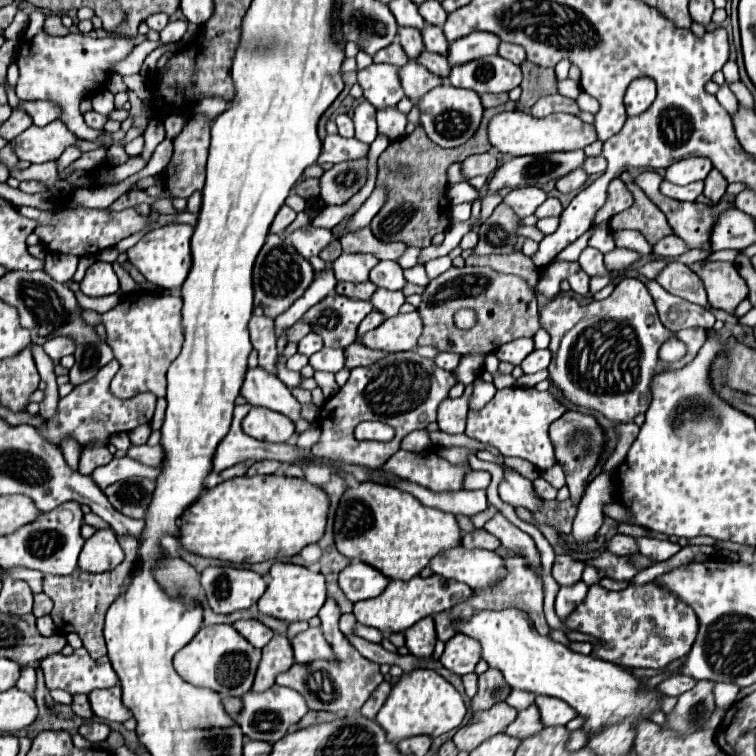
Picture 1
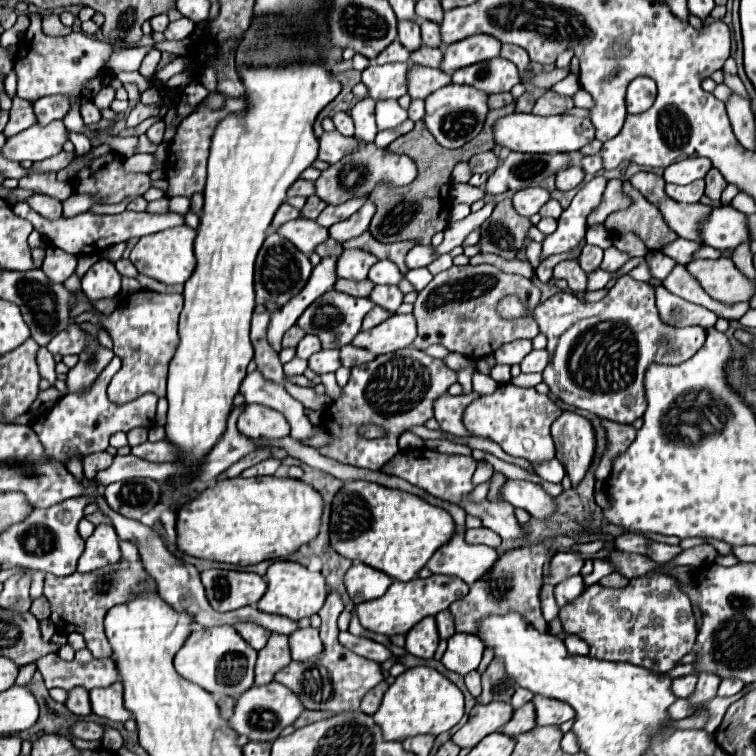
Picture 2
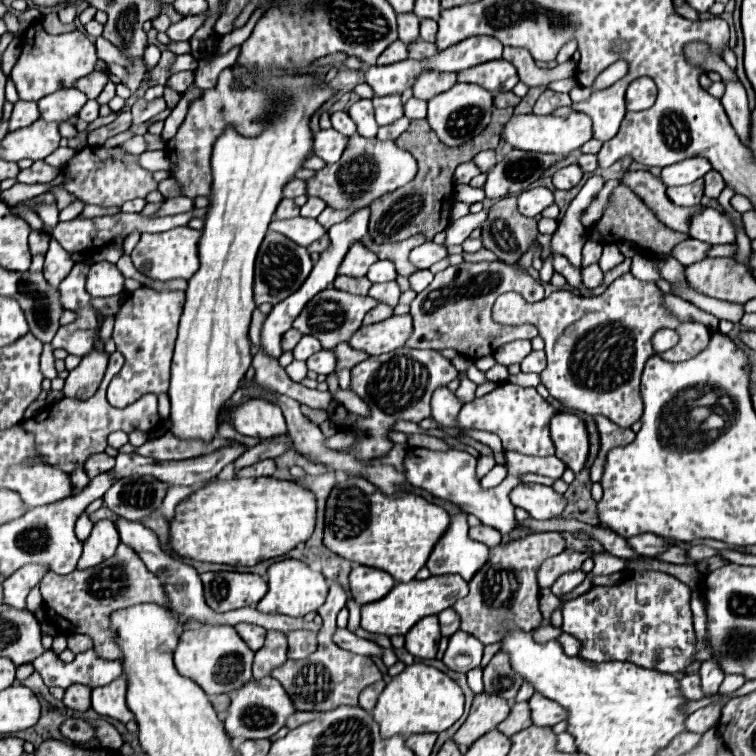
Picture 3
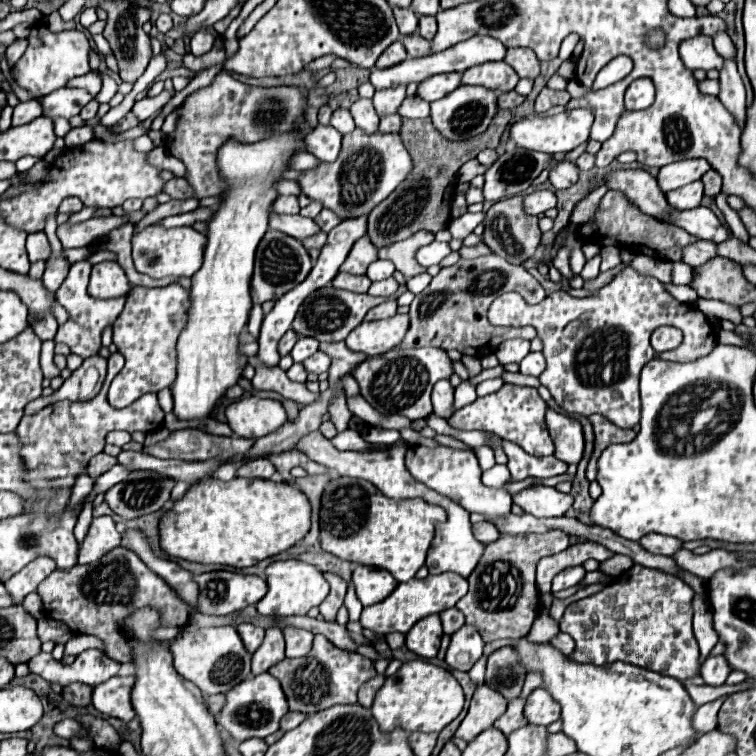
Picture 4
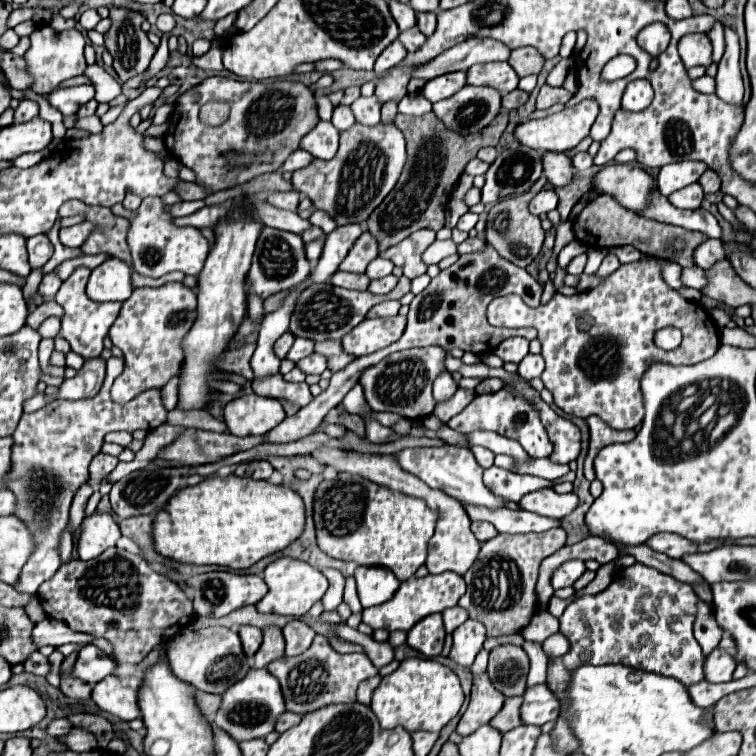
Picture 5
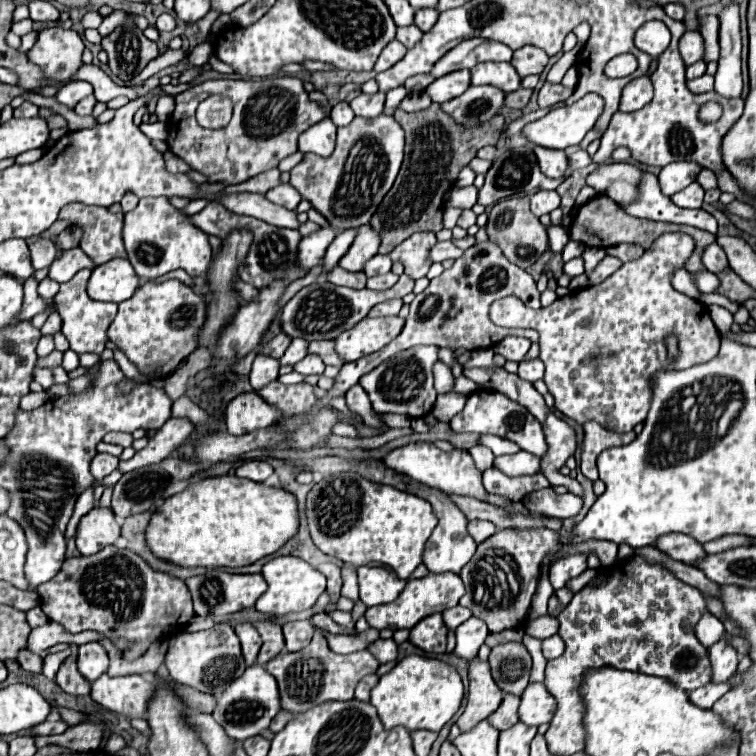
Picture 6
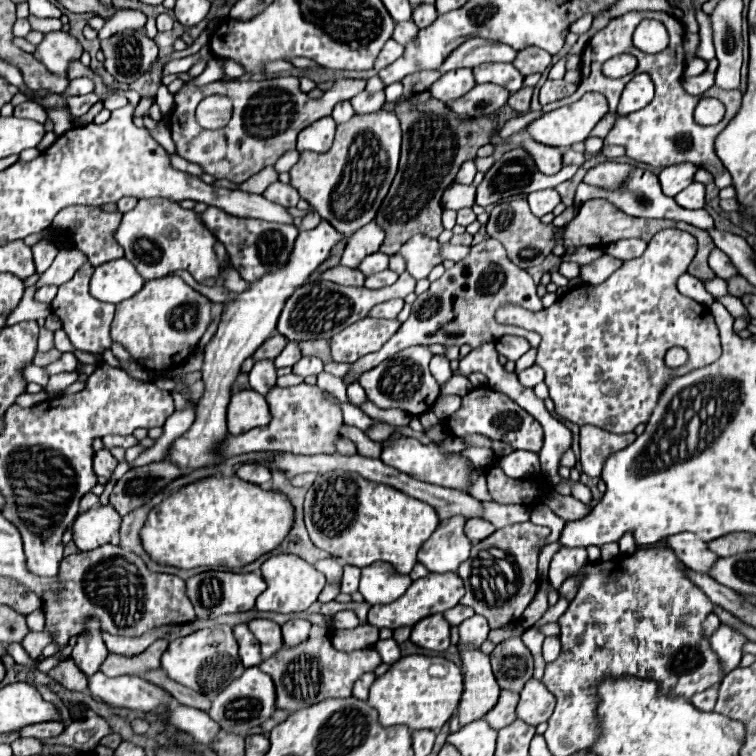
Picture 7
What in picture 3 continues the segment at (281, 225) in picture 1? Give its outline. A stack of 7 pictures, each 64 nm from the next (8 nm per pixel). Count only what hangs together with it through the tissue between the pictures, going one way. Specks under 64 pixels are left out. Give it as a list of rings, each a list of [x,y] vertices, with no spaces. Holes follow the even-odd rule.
[[[284,198],[284,200],[280,202],[280,206],[276,208],[276,214],[274,214],[274,218],[276,218],[276,220],[296,218],[296,216],[300,216],[300,208],[298,208],[290,198]]]

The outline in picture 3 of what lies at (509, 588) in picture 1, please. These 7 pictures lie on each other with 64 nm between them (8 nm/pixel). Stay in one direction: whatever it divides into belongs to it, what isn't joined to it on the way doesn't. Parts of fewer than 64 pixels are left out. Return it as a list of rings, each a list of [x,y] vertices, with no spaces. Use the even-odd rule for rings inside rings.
[[[560,532],[530,534],[504,546],[498,544],[490,550],[492,558],[470,580],[470,594],[452,606],[460,616],[460,630],[476,636],[484,644],[494,644],[500,640],[500,622],[504,620],[514,620],[524,632],[530,632],[542,624],[542,614],[538,608],[538,568],[544,560],[564,552],[564,538]]]

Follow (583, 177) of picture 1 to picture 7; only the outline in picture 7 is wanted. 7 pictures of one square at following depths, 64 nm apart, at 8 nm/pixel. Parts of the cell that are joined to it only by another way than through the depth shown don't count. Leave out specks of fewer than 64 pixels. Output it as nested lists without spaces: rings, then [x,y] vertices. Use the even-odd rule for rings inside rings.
[[[532,138],[524,140],[522,148],[528,150],[528,154],[534,158],[534,162],[536,162],[536,166],[538,166],[538,170],[542,174],[548,174],[548,176],[558,174],[562,170],[562,166],[564,166],[560,148],[548,148],[548,146],[540,144],[540,142],[534,142]]]

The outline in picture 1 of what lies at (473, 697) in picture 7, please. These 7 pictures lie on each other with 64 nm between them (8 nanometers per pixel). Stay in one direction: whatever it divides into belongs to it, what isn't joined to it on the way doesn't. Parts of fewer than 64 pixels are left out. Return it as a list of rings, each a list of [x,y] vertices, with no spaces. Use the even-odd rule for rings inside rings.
[[[506,702],[494,704],[490,710],[478,712],[468,726],[458,730],[456,736],[452,738],[452,742],[456,744],[456,748],[460,752],[472,752],[484,740],[488,740],[496,734],[502,734],[504,728],[508,724],[512,724],[512,720],[516,720],[516,716],[518,716],[518,710],[508,706]]]

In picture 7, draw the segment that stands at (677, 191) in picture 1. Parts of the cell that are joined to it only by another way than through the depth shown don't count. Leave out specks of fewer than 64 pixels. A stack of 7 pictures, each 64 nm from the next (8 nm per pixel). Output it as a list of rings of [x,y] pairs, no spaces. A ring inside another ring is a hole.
[[[692,182],[688,188],[684,188],[684,192],[680,192],[676,198],[676,204],[682,208],[690,208],[690,210],[698,210],[704,208],[704,184],[700,182]]]

